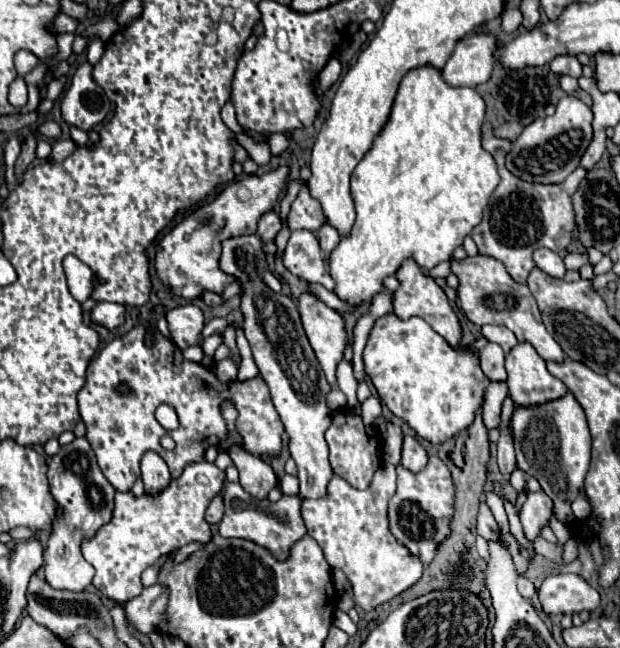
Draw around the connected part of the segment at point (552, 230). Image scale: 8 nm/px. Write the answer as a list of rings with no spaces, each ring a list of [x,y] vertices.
[[[486,138],[482,146],[492,152],[502,182],[494,190],[490,204],[484,210],[482,222],[472,230],[472,240],[478,246],[480,254],[494,256],[504,262],[508,274],[524,284],[528,272],[534,268],[532,252],[536,248],[552,248],[554,252],[562,252],[572,242],[572,232],[576,228],[576,214],[572,208],[572,196],[580,188],[580,182],[586,178],[586,170],[578,166],[564,182],[560,184],[528,184],[514,174],[510,174],[504,166],[504,158],[510,152],[510,142],[502,138]]]

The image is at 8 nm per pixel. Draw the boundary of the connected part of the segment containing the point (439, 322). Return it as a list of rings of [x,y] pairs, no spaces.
[[[408,258],[408,260],[402,262],[402,266],[396,270],[396,278],[398,278],[400,286],[398,286],[396,292],[394,292],[394,314],[396,314],[398,318],[402,318],[402,320],[408,320],[410,316],[420,316],[420,318],[424,318],[440,336],[444,336],[444,338],[448,340],[448,344],[458,346],[460,336],[462,336],[462,332],[460,332],[460,322],[458,322],[454,310],[452,310],[452,306],[450,306],[450,302],[448,302],[442,286],[440,286],[432,276],[424,274],[422,268],[420,268],[412,258]]]

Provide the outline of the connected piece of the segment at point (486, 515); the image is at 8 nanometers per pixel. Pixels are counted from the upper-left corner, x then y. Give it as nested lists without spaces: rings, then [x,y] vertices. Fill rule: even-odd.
[[[484,500],[480,502],[480,510],[478,510],[478,518],[476,518],[476,528],[478,528],[478,534],[484,536],[486,540],[492,540],[492,536],[496,536],[496,520],[494,520],[492,510],[488,508],[488,504]]]

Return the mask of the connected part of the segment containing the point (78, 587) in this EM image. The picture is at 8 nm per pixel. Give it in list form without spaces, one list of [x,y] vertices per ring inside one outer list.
[[[76,438],[74,442],[62,446],[60,452],[50,458],[48,480],[50,492],[54,500],[60,504],[62,514],[54,522],[54,530],[44,550],[46,582],[56,590],[82,592],[92,584],[94,568],[84,560],[80,552],[80,540],[84,536],[94,536],[94,532],[110,520],[116,490],[112,488],[112,484],[108,484],[104,474],[100,472],[96,456],[86,438]]]

